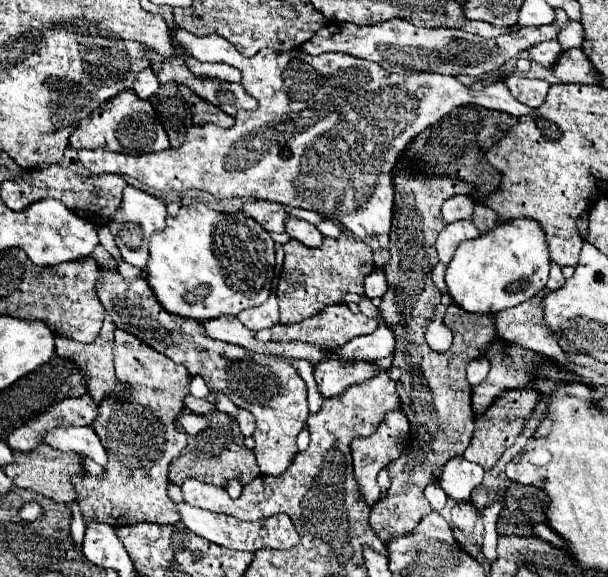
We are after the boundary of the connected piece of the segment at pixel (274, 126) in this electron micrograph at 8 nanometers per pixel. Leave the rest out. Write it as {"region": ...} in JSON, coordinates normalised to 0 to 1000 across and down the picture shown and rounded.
{"region":[[[298,47],[285,54],[285,71],[291,81],[324,106],[340,109],[373,109],[400,127],[400,151],[413,168],[423,172],[426,185],[419,192],[393,192],[387,217],[380,224],[363,224],[354,213],[317,217],[304,227],[298,255],[242,265],[242,269],[206,269],[183,258],[133,258],[130,279],[153,303],[173,300],[206,300],[255,331],[308,331],[327,328],[354,341],[410,341],[452,348],[469,359],[495,359],[521,366],[538,380],[551,380],[571,393],[581,407],[600,414],[610,407],[637,407],[643,393],[646,369],[646,314],[643,293],[653,282],[663,258],[706,217],[719,213],[725,203],[738,199],[758,182],[788,182],[801,189],[817,189],[840,196],[847,203],[877,196],[880,189],[854,179],[831,144],[811,144],[788,158],[765,151],[742,130],[722,127],[640,127],[620,109],[600,102],[584,102],[581,95],[535,92],[525,99],[502,95],[495,85],[482,88],[449,88],[429,85],[416,99],[396,95],[383,75],[370,64],[317,61]]]}

